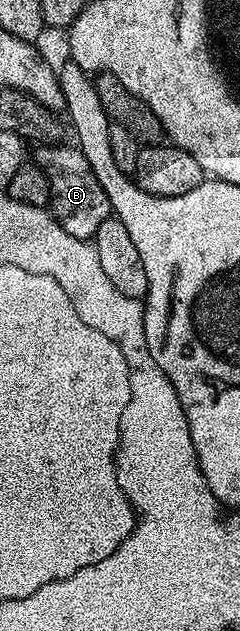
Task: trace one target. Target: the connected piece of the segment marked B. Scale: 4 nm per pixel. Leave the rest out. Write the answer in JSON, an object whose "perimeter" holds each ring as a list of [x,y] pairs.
{"perimeter":[[[42,145],[37,148],[36,162],[50,182],[48,210],[59,225],[72,233],[72,237],[93,240],[103,221],[111,218],[112,208],[104,189],[100,189],[100,181],[96,181],[92,174],[92,165],[88,165],[84,153],[74,145],[62,146]]]}

